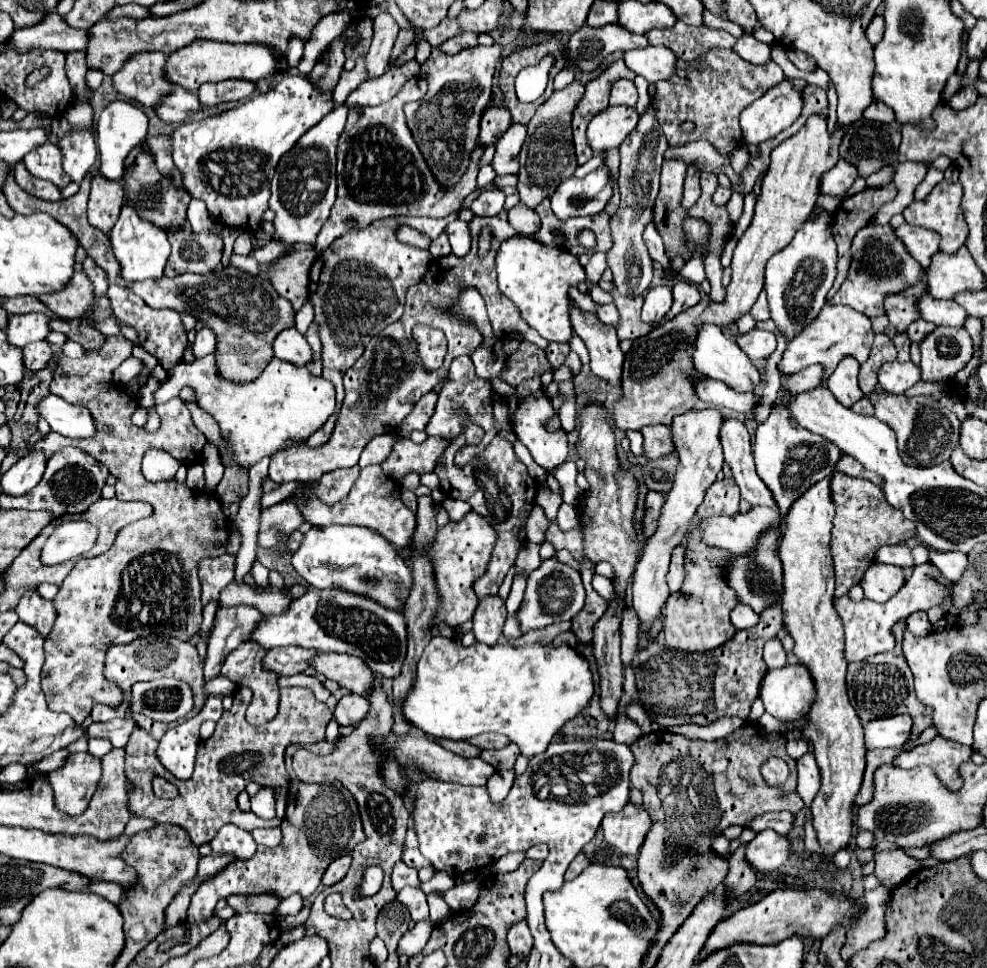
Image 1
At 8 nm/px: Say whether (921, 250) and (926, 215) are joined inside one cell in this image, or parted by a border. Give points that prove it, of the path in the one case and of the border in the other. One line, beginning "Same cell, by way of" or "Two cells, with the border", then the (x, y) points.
Two cells, with the border (907, 223), (911, 224), (912, 226), (922, 227), (928, 229), (929, 231), (934, 231), (935, 233), (937, 233), (937, 235), (941, 237), (941, 251)

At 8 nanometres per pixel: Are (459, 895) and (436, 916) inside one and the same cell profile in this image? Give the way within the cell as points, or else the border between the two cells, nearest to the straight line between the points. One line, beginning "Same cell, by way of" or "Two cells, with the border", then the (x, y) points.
Two cells, with the border (441, 893), (441, 897), (444, 899), (444, 902), (446, 902), (446, 904), (448, 904), (448, 906), (450, 906), (450, 908), (452, 908), (454, 912)

